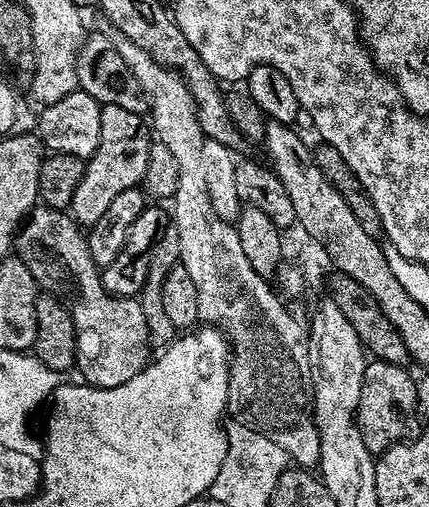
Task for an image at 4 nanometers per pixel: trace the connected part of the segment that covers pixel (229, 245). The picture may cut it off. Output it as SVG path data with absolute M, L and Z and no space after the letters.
M105 19L100 20L100 25L97 25L97 29L98 32L105 35L105 39L109 39L109 43L113 43L113 47L117 47L117 55L121 55L121 59L125 59L125 67L129 67L129 71L133 71L137 83L149 102L149 125L153 130L154 136L161 143L165 143L165 147L169 147L170 153L177 158L179 174L177 175L177 191L173 198L173 204L175 204L175 213L173 209L173 231L179 237L178 260L185 267L185 271L189 271L190 277L193 278L193 284L197 286L197 311L199 312L199 321L214 325L215 328L220 329L223 336L227 338L231 355L231 373L229 375L229 391L227 392L227 413L230 414L237 423L249 427L249 431L257 431L261 435L273 439L273 443L277 443L277 447L281 447L286 451L288 458L290 458L296 466L318 466L319 432L315 426L315 419L313 416L313 410L315 408L315 388L311 382L311 364L309 363L309 347L307 346L307 338L309 336L308 330L305 328L304 322L302 325L302 323L299 322L281 302L279 302L280 294L278 292L275 294L274 291L271 290L271 285L267 282L270 280L268 280L260 270L249 267L249 259L245 256L245 250L241 248L241 239L237 235L234 224L225 219L221 219L217 215L217 211L213 211L213 203L209 203L209 186L205 184L205 166L201 163L201 147L203 146L205 138L201 131L201 123L197 119L195 100L189 91L189 87L183 81L183 76L181 76L176 69L170 69L161 63L157 63L157 59L153 59L153 55L148 55L146 51L141 51L141 47L137 47L137 43L125 39L125 35L121 35L121 31L117 31L117 27L113 27L113 23L109 23Z

